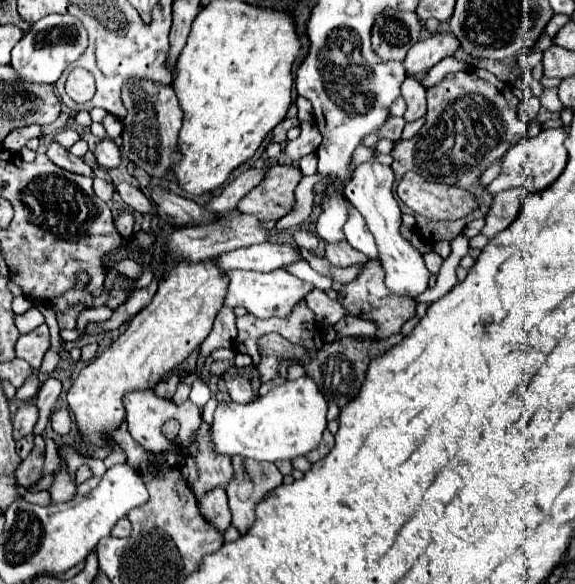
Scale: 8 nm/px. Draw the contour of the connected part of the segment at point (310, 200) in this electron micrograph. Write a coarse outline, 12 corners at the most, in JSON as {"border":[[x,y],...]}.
{"border":[[319,173],[304,176],[295,189],[292,211],[275,227],[285,230],[308,219],[314,204],[313,186],[326,182]]}

